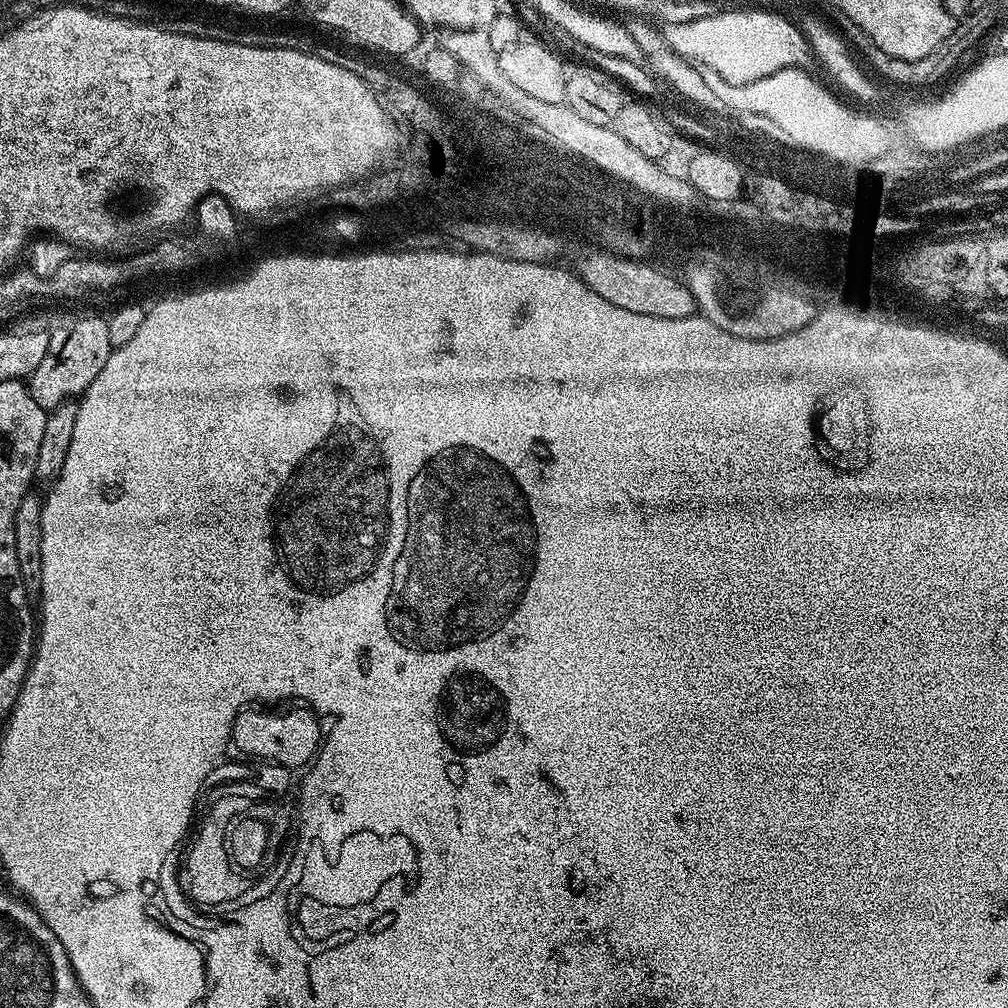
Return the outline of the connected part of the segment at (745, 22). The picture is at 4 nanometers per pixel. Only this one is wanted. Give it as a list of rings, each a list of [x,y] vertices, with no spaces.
[[[704,16],[704,36],[716,36],[712,44],[704,44],[700,48],[700,61],[705,69],[711,70],[719,79],[731,84],[754,83],[767,76],[772,76],[776,72],[781,72],[787,68],[799,68],[800,71],[811,73],[817,67],[813,60],[809,60],[807,48],[804,48],[804,41],[786,22],[786,36],[770,36],[768,38],[768,48],[764,52],[760,50],[760,22],[758,18],[772,18],[773,16],[723,16],[723,19],[713,19]]]

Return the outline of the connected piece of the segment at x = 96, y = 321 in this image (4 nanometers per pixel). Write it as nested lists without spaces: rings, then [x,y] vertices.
[[[103,315],[76,316],[69,324],[51,329],[46,358],[38,362],[38,370],[34,370],[26,380],[34,402],[38,402],[38,406],[45,410],[51,410],[79,397],[88,389],[90,382],[98,378],[102,366],[106,366],[106,358],[110,358],[112,349],[108,322]]]

